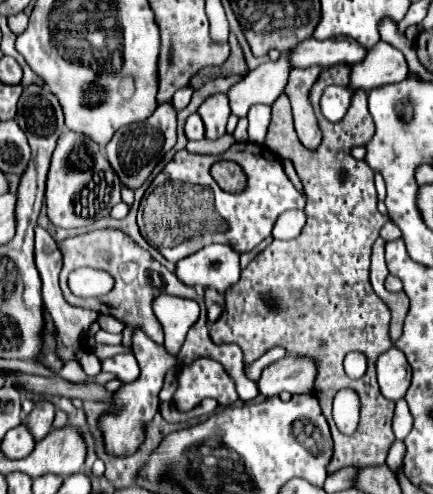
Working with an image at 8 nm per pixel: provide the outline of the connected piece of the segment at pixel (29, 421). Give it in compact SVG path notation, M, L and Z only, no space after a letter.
M38 401L32 409L32 413L26 417L24 425L32 431L32 435L36 435L36 441L44 439L48 435L48 431L52 429L52 419L54 419L54 411L56 407L48 401Z

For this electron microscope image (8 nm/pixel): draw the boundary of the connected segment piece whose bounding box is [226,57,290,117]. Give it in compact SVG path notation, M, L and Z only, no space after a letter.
M280 57L278 61L266 61L260 67L248 71L248 75L234 83L226 93L232 113L236 117L246 117L248 109L256 103L272 105L284 91L288 71L290 63L284 57Z

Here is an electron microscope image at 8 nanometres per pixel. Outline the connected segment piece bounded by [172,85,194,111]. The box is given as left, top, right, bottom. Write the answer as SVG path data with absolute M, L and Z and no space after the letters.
M188 85L188 87L184 87L184 89L180 89L180 91L172 97L172 105L174 105L174 109L176 109L176 111L184 109L184 107L190 103L192 93L194 93L194 89L192 89L190 85Z

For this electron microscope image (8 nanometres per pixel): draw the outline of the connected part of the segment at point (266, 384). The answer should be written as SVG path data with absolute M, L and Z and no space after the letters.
M284 357L272 365L268 365L260 379L258 379L258 391L260 395L264 397L272 397L272 395L280 395L282 391L288 391L288 393L310 393L312 391L312 381L316 377L316 365L310 357Z

